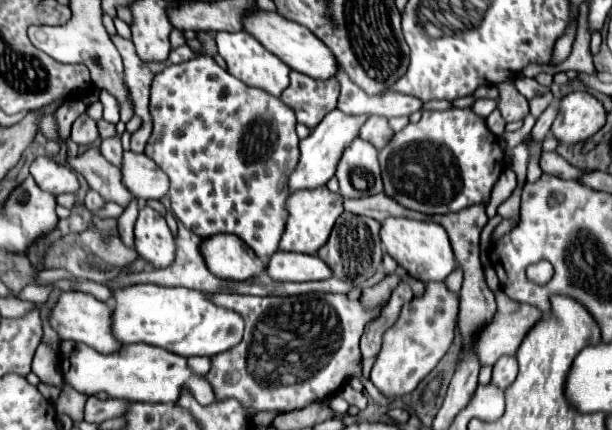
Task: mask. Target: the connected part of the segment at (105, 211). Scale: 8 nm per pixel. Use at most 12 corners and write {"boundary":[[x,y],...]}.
{"boundary":[[108,202],[100,218],[118,218],[124,208],[116,202]]}

